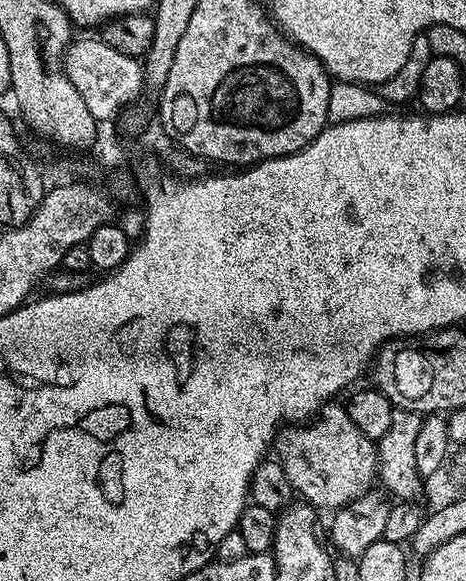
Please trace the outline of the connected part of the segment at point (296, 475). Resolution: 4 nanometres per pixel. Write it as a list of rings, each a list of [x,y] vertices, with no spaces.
[[[343,404],[324,406],[321,416],[306,424],[284,425],[278,431],[273,450],[279,453],[276,454],[278,461],[285,468],[285,476],[289,476],[292,491],[323,512],[340,510],[377,482],[379,451],[376,443],[349,420],[349,412]]]

